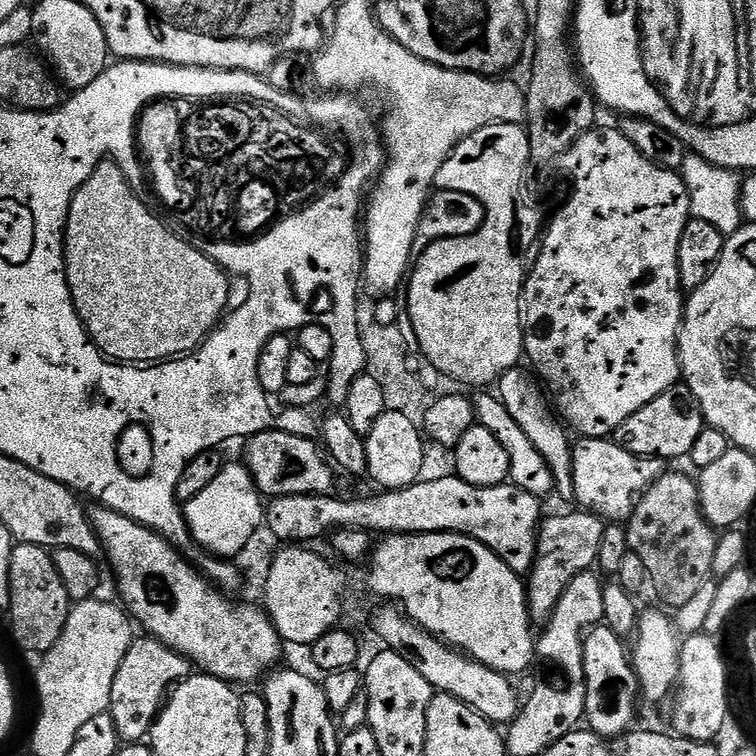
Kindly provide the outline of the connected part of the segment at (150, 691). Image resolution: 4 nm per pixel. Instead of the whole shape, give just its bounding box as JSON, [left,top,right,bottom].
[108,639,194,742]

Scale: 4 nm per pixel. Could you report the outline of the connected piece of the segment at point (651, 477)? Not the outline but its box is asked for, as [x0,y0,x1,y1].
[572,438,666,522]

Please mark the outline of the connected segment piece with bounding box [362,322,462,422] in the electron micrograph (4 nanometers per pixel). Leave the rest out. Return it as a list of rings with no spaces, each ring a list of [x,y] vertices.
[[[373,322],[368,326],[362,332],[362,350],[368,356],[371,375],[376,376],[378,382],[382,382],[382,390],[386,394],[386,409],[401,412],[406,414],[406,418],[420,422],[423,421],[426,410],[430,410],[430,406],[434,406],[438,398],[461,395],[462,385],[454,378],[439,372],[424,357],[415,336],[403,336],[395,327],[383,328]]]

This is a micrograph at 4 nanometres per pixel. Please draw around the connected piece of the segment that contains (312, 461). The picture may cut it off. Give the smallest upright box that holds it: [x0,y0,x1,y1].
[242,430,333,498]

